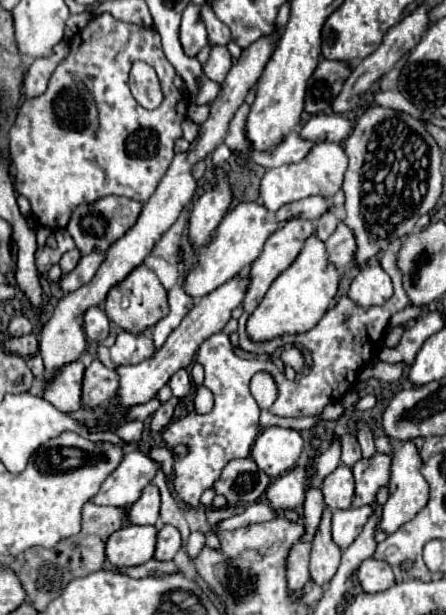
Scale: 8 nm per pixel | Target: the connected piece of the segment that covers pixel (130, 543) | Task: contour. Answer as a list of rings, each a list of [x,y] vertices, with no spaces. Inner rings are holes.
[[[126,525],[110,535],[106,557],[116,567],[134,567],[150,561],[156,549],[156,525]]]

